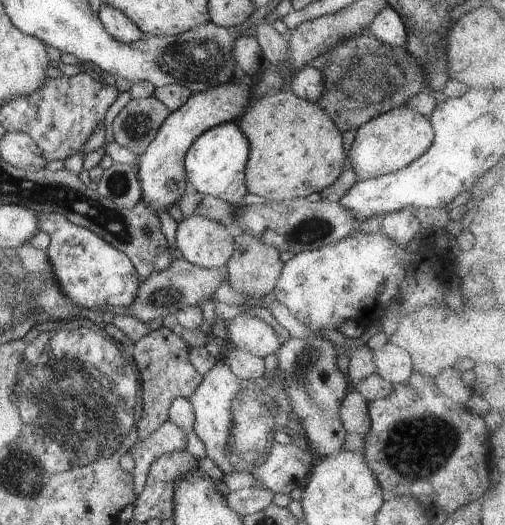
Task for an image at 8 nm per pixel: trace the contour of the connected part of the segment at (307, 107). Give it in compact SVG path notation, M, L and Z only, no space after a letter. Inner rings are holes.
M282 88L274 96L258 97L236 121L248 139L250 154L245 166L247 192L269 201L287 201L321 193L342 174L346 154L343 134L328 113L318 104L298 98L290 88Z

